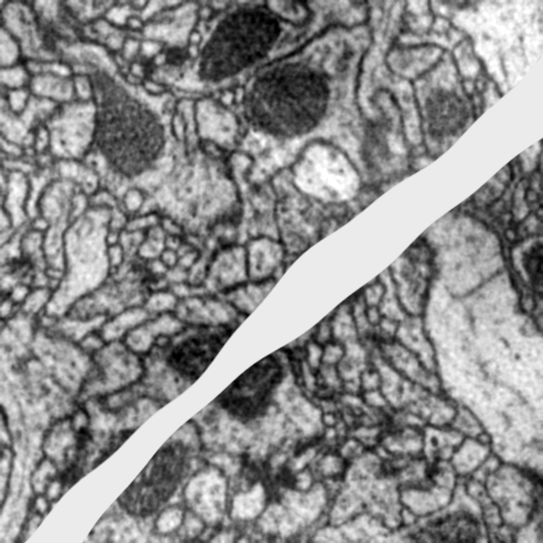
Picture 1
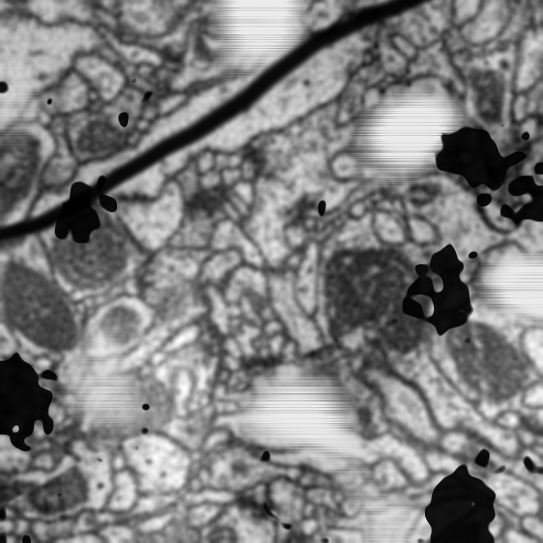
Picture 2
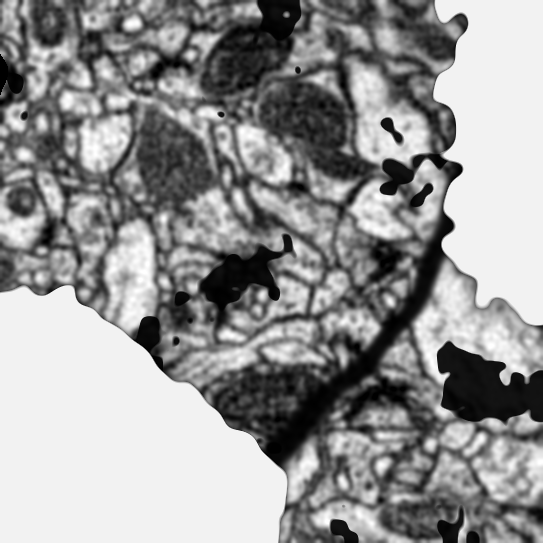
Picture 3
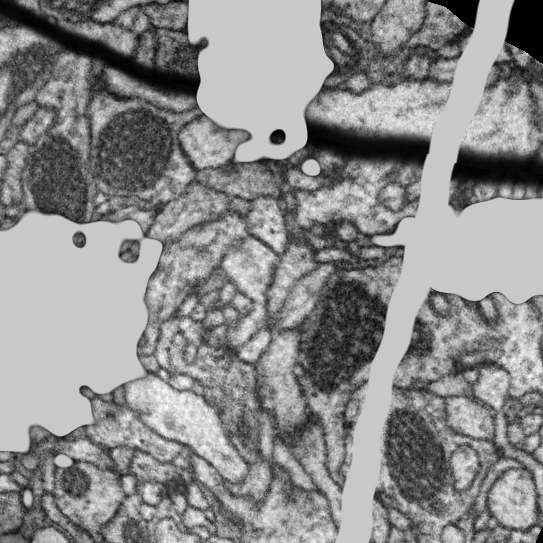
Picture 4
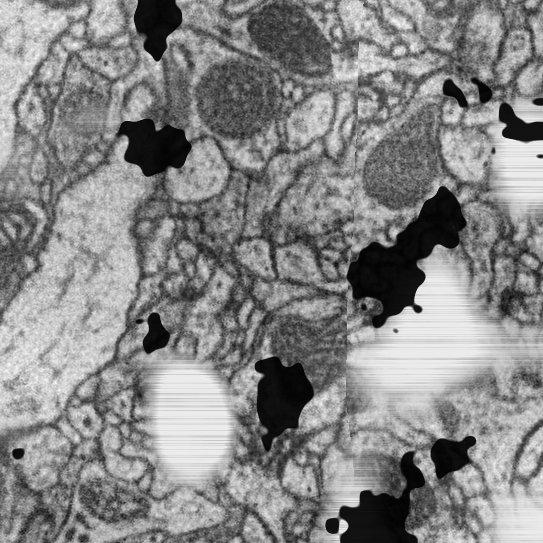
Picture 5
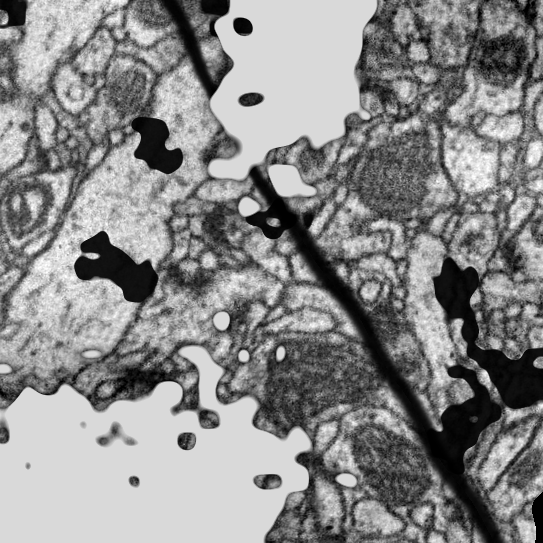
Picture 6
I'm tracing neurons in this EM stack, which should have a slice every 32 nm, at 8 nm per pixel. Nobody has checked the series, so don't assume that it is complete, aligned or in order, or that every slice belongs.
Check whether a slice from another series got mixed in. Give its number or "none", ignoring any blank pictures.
none

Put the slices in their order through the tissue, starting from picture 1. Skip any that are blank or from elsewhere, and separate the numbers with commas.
1, 5, 4, 3, 6, 2

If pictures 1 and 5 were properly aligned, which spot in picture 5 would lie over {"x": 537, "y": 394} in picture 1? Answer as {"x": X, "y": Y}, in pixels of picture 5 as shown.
{"x": 22, "y": 356}

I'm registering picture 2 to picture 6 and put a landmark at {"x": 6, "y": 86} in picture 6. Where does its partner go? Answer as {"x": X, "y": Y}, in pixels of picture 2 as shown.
{"x": 99, "y": 11}

